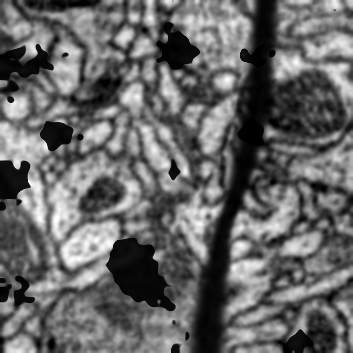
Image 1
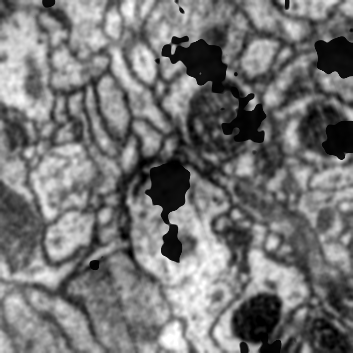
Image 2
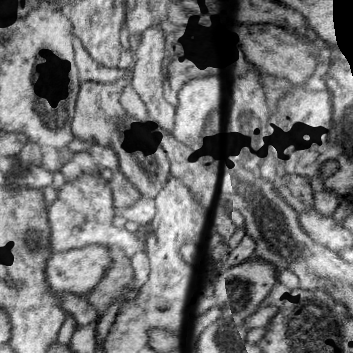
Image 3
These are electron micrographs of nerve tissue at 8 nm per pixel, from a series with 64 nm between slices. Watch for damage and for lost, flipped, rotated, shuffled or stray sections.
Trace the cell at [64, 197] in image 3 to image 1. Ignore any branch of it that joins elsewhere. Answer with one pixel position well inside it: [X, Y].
[97, 187]

